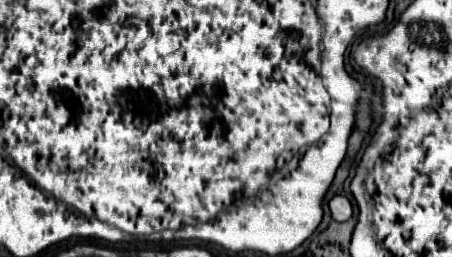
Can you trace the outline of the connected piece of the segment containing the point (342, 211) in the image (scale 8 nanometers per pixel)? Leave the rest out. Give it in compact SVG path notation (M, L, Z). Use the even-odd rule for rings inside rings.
M334 195L328 201L328 207L334 221L348 221L352 217L352 205L344 195Z

